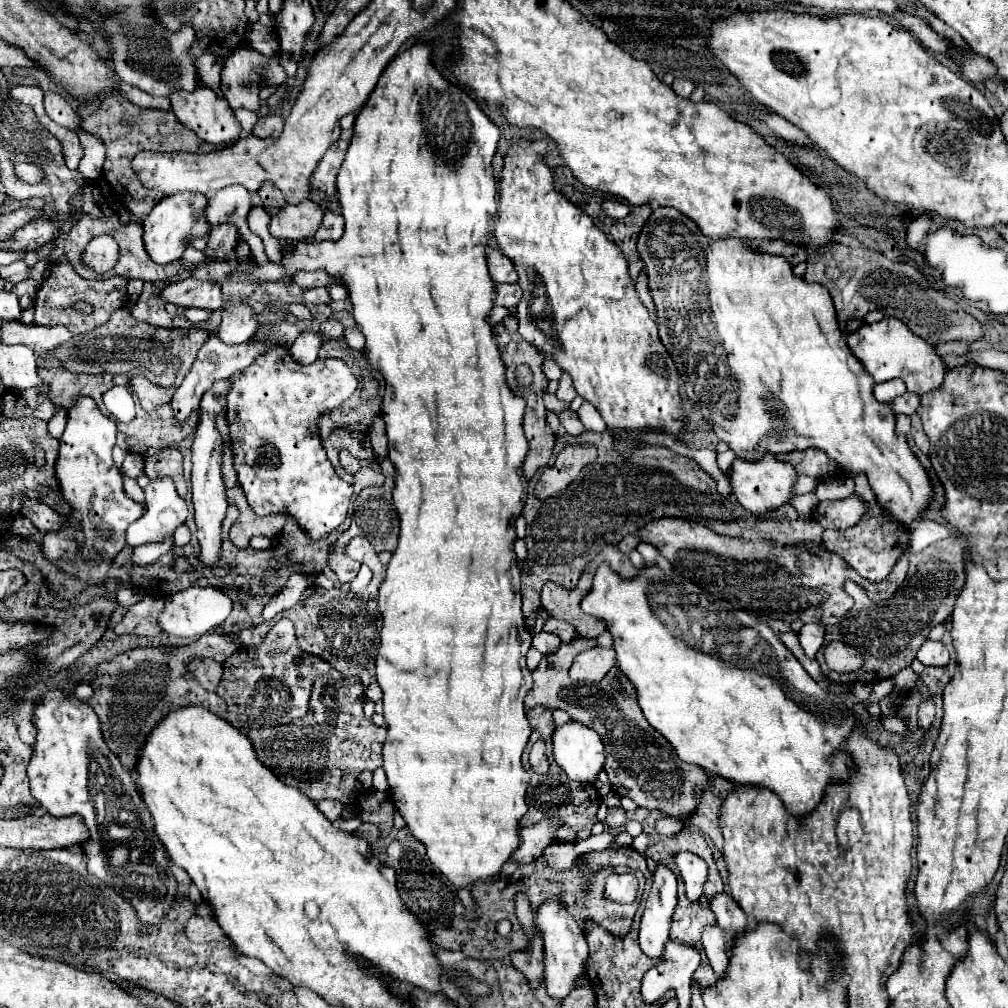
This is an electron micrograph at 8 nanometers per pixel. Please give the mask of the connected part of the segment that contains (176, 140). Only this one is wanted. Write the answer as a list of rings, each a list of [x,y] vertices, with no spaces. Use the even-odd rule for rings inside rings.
[[[112,94],[110,98],[106,98],[92,116],[88,116],[82,122],[84,130],[90,132],[92,136],[100,138],[106,146],[106,162],[104,162],[104,172],[106,176],[116,176],[118,182],[122,186],[126,186],[122,198],[124,204],[128,206],[128,210],[134,214],[134,218],[146,218],[150,214],[150,210],[156,206],[156,202],[162,198],[160,192],[152,192],[146,190],[140,180],[136,178],[136,172],[130,166],[130,160],[134,158],[134,154],[142,152],[142,150],[158,150],[158,152],[176,152],[176,150],[184,150],[184,152],[212,152],[216,150],[216,146],[202,142],[192,130],[188,130],[184,124],[178,122],[178,118],[172,114],[172,110],[154,110],[154,108],[138,108],[132,102],[128,102],[126,98],[120,98],[120,94]]]

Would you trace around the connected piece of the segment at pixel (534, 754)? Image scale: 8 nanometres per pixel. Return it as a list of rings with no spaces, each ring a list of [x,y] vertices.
[[[538,740],[530,750],[530,766],[534,772],[546,772],[549,770],[548,758],[546,758],[546,747],[542,740]]]

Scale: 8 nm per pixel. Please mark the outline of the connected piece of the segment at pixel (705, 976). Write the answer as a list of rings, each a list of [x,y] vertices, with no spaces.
[[[698,966],[698,972],[695,972],[692,976],[692,980],[698,980],[700,984],[700,989],[703,992],[706,989],[706,986],[712,986],[716,982],[716,974],[710,966]]]

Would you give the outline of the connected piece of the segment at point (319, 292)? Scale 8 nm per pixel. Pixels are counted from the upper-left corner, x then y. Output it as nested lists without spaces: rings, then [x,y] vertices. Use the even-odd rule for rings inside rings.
[[[312,288],[312,290],[306,290],[302,296],[306,304],[328,304],[330,302],[326,288]]]

